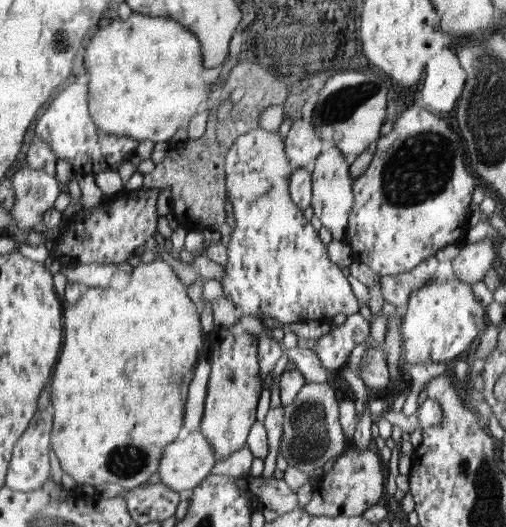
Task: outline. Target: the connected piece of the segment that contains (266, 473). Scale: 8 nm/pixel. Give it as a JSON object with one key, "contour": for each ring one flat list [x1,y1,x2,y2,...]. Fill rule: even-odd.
{"contour":[[284,406,271,408,263,421,268,437,268,454,264,457,262,477,269,479,276,470,275,461,279,457,281,436,283,435]]}

